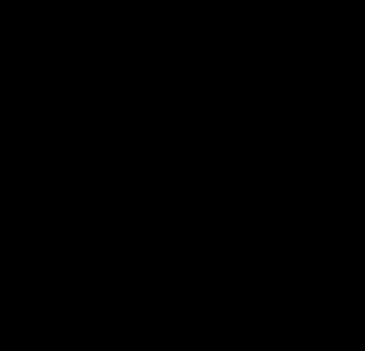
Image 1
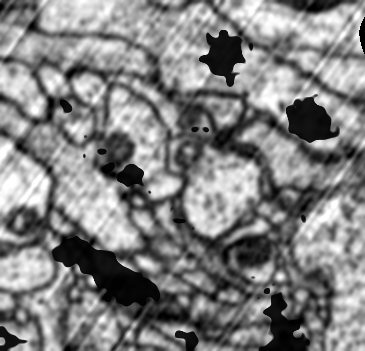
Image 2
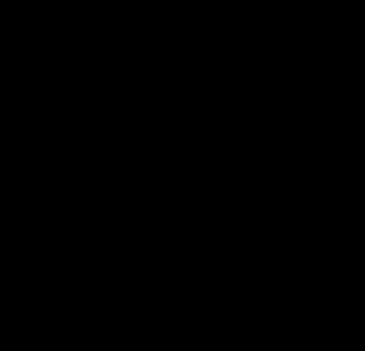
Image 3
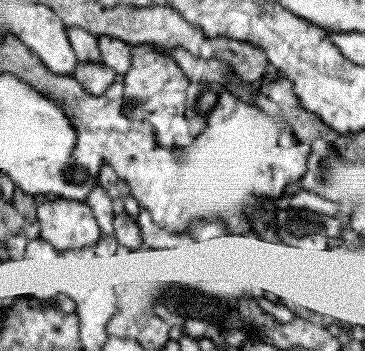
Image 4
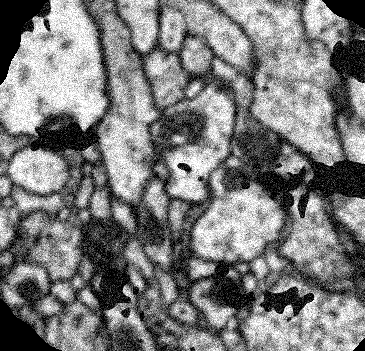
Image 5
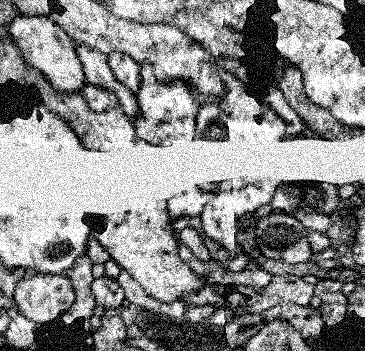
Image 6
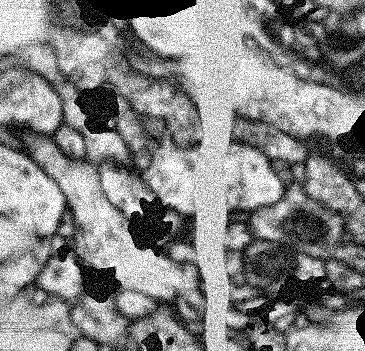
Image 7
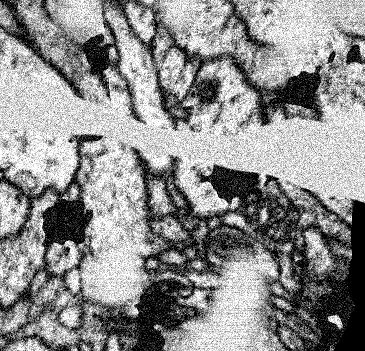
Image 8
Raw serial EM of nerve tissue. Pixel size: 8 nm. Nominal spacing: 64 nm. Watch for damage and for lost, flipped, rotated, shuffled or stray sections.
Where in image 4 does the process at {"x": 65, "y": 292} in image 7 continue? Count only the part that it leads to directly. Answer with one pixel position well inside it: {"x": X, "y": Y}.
{"x": 128, "y": 234}

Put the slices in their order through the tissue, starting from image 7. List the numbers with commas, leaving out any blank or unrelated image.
7, 8, 6, 4, 2, 5

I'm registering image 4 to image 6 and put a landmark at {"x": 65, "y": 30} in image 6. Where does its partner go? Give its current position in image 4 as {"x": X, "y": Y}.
{"x": 60, "y": 20}

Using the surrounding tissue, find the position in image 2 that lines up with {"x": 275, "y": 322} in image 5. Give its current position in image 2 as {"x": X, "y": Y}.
{"x": 307, "y": 247}

